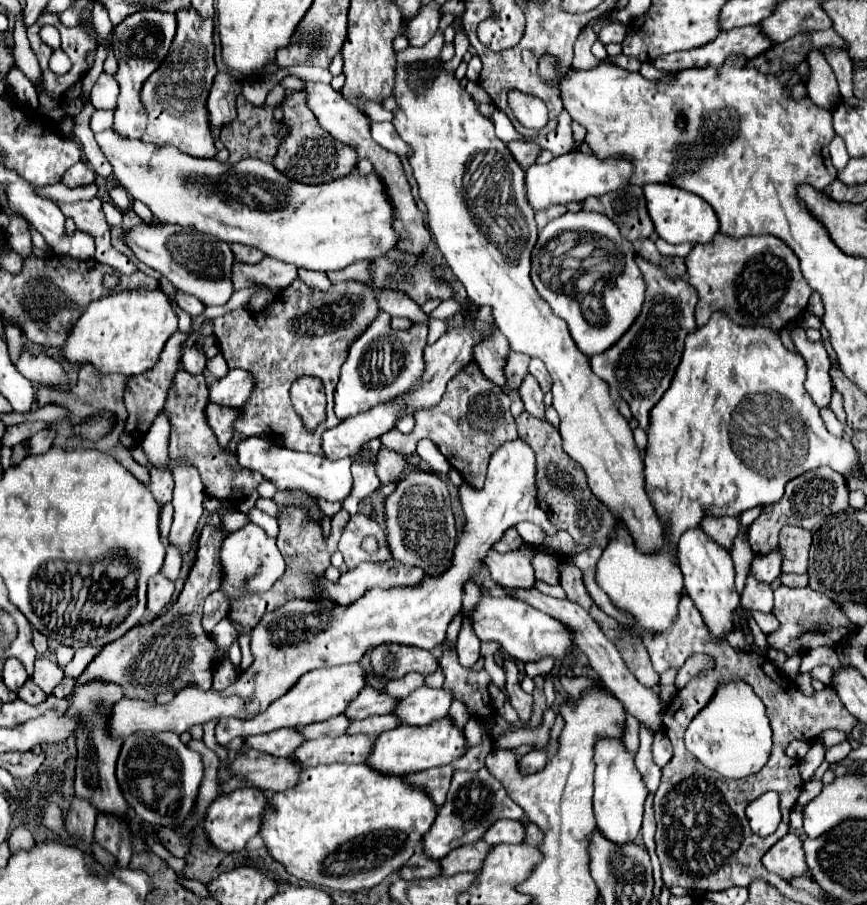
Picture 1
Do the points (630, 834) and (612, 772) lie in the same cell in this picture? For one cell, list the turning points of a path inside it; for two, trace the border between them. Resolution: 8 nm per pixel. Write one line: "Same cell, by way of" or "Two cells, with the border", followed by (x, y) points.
Same cell, by way of (632, 822)

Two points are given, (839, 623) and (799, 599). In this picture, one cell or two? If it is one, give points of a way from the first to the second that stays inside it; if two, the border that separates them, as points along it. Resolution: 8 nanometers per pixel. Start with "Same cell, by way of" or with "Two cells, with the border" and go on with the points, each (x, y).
Same cell, by way of (816, 612)

